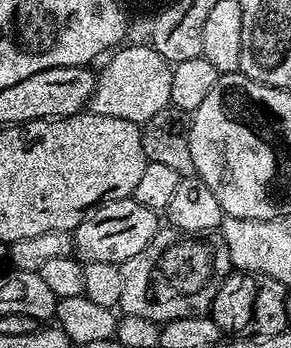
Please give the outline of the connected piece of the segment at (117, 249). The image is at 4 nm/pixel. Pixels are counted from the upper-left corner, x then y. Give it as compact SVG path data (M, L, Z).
M134 199L109 200L85 216L74 230L74 252L84 262L110 262L125 264L134 254L146 250L158 230L157 213L142 206Z

